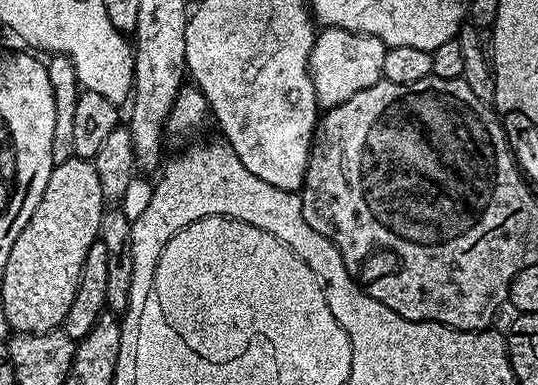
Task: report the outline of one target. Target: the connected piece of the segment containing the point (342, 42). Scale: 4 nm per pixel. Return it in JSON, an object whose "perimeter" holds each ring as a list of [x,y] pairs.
{"perimeter":[[[324,27],[316,34],[309,57],[311,80],[315,90],[315,102],[320,108],[336,107],[353,93],[369,89],[383,79],[383,66],[388,46],[372,35],[358,35],[340,27]]]}

